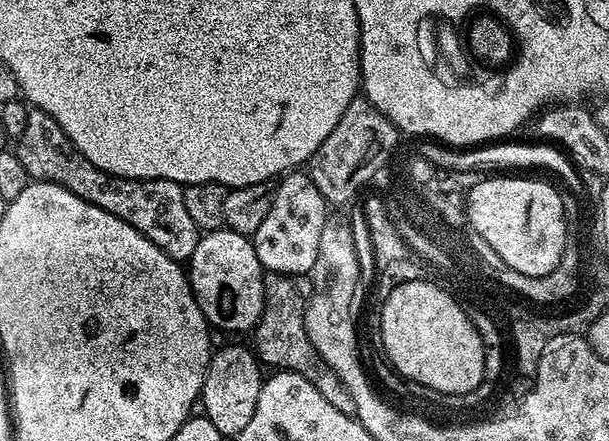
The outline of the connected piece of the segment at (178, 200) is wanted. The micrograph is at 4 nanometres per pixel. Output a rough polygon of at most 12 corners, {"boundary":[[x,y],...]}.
{"boundary":[[31,108],[16,152],[51,181],[124,219],[173,261],[200,230],[184,188],[117,177],[84,159],[60,123]]}

